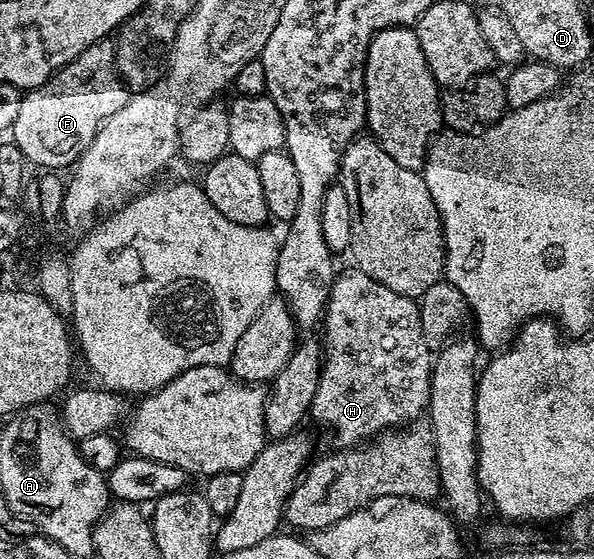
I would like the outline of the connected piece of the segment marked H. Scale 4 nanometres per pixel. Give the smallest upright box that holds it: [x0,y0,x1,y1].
[310,268,434,448]

